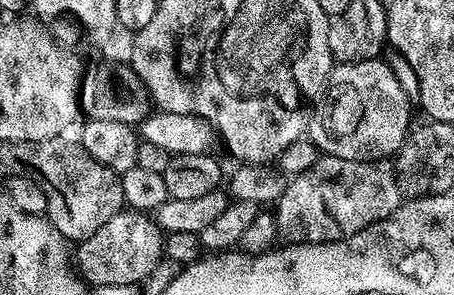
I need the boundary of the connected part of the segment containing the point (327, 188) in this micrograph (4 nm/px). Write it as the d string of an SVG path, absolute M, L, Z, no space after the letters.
M321 154L311 170L303 170L301 176L292 177L286 183L285 193L275 205L275 215L280 239L286 245L326 244L332 240L345 240L367 226L387 219L402 203L403 189L398 183L394 165L388 159L348 160Z

